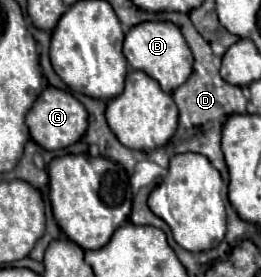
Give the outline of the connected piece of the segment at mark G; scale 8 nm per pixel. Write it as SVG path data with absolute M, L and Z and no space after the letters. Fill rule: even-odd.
M49 85L37 97L37 103L33 103L33 107L29 109L25 123L27 123L35 143L39 143L47 151L55 151L55 149L65 149L65 147L73 145L75 141L79 141L85 135L87 111L71 93L65 93L65 91Z

